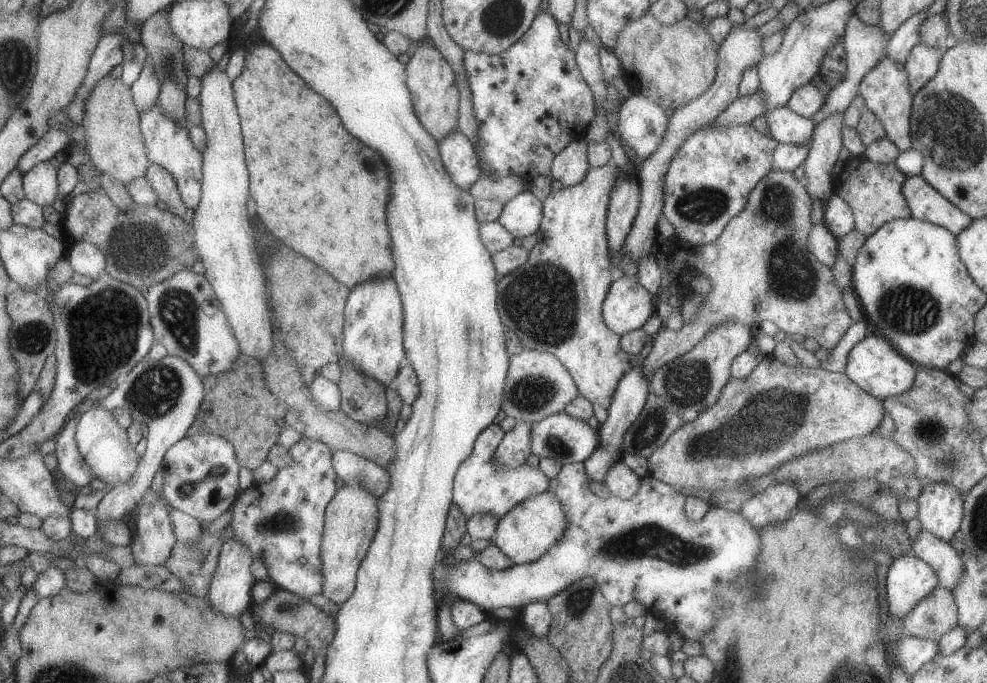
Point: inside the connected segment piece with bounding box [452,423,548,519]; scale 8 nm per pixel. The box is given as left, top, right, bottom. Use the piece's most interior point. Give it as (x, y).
(479, 485)

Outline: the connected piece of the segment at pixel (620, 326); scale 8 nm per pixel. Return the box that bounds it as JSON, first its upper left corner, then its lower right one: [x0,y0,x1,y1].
[601,275,655,335]

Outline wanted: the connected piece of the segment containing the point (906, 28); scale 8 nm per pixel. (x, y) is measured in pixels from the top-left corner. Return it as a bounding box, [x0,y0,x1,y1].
[885,8,928,64]

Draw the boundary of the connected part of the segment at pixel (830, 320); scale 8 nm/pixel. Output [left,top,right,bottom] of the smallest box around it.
[640,170,850,384]

